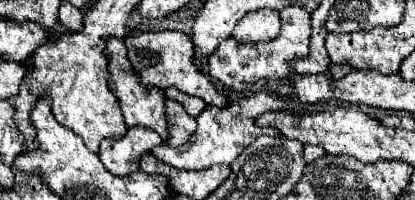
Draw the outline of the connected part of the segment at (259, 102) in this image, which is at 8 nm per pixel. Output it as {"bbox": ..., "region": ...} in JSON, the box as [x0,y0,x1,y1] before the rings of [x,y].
{"bbox":[151,91,293,169],"region":[[[257,91],[249,97],[239,99],[237,103],[229,105],[229,107],[213,107],[207,105],[199,117],[197,117],[197,129],[195,133],[189,137],[189,141],[181,147],[167,147],[167,145],[159,145],[155,147],[151,153],[163,161],[165,165],[171,165],[175,169],[207,169],[215,163],[233,163],[237,159],[237,155],[257,137],[257,135],[278,135],[278,131],[274,128],[262,128],[255,124],[257,115],[265,113],[265,111],[279,111],[279,109],[287,109],[293,111],[291,105],[279,97],[275,97],[271,91]]]}

